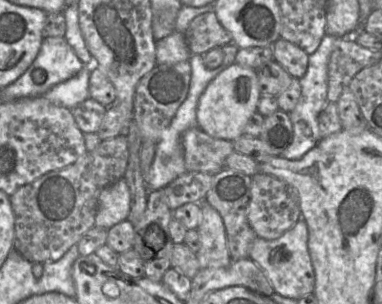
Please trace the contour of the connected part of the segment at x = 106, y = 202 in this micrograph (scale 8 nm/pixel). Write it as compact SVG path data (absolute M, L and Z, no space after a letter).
M125 179L104 188L98 199L95 226L110 229L127 220L130 212L130 190Z

